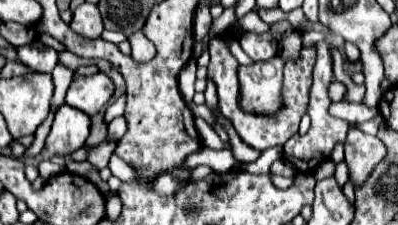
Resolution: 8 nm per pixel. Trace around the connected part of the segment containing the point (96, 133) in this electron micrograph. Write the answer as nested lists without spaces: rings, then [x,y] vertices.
[[[105,110],[97,112],[97,114],[91,118],[91,134],[89,134],[89,138],[87,138],[87,146],[97,146],[97,144],[101,144],[101,142],[105,140],[105,136],[107,136],[107,126],[103,124],[103,114],[105,114]]]

